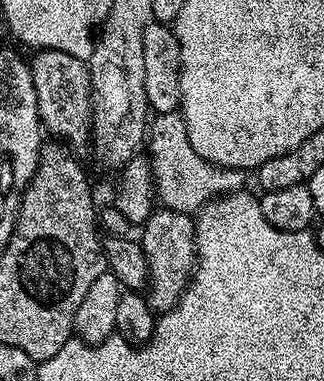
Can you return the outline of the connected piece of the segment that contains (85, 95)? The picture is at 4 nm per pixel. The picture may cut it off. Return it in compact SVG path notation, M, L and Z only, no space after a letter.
M59 49L38 50L34 59L28 60L31 69L31 81L35 81L37 94L37 112L41 126L49 131L54 140L70 148L78 149L90 142L93 129L93 90L89 80L89 68L86 60L71 57Z

